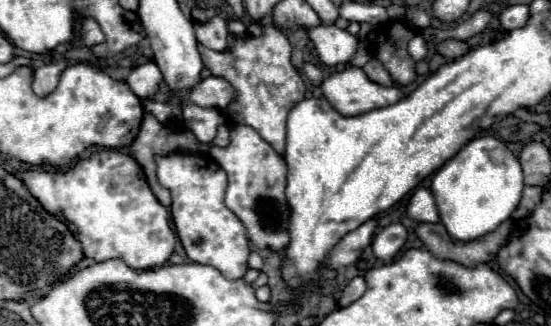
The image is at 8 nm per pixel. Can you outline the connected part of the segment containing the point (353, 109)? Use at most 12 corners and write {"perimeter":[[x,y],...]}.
{"perimeter":[[356,66],[328,76],[322,92],[342,116],[402,98]]}

